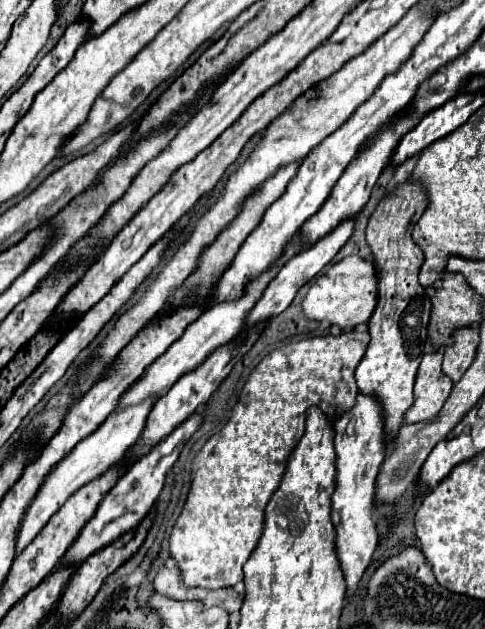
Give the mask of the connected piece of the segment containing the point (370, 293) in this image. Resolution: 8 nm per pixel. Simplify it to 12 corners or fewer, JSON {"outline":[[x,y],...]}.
{"outline":[[357,255],[325,270],[301,308],[343,330],[367,322],[377,270]]}

